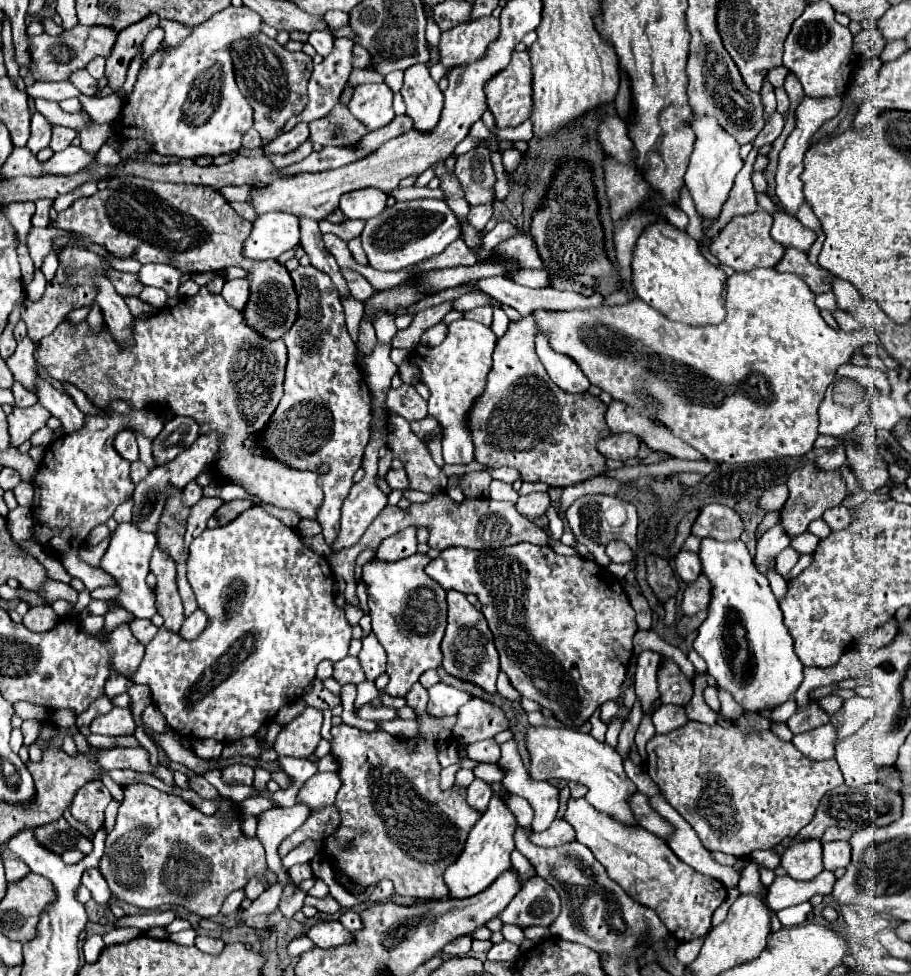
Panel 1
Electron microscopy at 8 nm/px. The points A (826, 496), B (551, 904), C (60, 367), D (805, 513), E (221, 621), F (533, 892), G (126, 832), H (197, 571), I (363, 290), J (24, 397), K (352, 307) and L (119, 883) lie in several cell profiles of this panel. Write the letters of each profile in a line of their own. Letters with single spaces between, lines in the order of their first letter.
A D
B F
C
E H
G L
I
J
K

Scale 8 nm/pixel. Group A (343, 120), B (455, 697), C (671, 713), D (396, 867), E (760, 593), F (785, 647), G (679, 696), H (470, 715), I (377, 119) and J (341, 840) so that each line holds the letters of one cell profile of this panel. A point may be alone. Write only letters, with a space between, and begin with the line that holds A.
A
B
C
D J
E F
G
H
I

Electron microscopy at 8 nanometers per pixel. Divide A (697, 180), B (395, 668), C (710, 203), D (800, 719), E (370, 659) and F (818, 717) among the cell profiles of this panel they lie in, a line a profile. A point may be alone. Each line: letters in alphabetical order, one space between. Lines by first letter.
A C
B
D F
E

